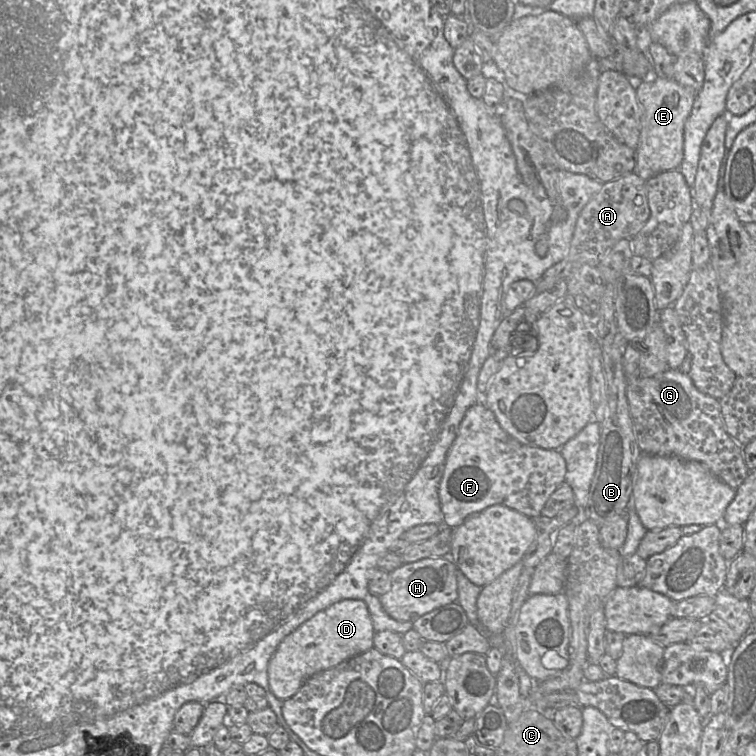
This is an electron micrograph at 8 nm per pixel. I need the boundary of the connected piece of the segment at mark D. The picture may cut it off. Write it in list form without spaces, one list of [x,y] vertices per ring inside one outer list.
[[[344,599],[332,604],[301,624],[280,643],[268,665],[270,691],[282,701],[292,697],[314,674],[374,647],[374,634],[368,607],[363,600]]]

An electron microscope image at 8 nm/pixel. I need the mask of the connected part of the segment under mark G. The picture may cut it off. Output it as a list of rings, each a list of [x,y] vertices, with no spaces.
[[[668,368],[652,377],[627,378],[626,394],[642,453],[701,462],[733,489],[746,479],[750,470],[744,461],[743,446],[726,431],[720,401],[699,391],[688,374]]]

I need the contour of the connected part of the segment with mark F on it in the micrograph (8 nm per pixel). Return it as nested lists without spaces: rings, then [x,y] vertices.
[[[480,400],[466,411],[446,458],[439,485],[443,526],[455,528],[468,516],[494,504],[505,505],[530,518],[539,516],[550,495],[565,481],[566,471],[566,462],[559,450],[522,444],[500,426],[495,414]]]

